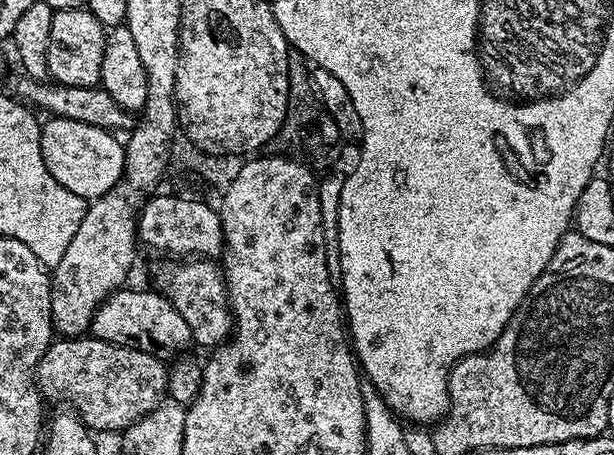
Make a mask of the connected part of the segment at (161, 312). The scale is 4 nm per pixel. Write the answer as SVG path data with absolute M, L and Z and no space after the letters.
M125 287L110 294L96 309L91 336L122 347L134 347L161 359L171 358L176 352L185 350L182 348L192 341L192 332L186 319L162 294L148 289Z

